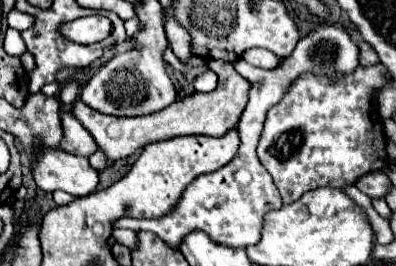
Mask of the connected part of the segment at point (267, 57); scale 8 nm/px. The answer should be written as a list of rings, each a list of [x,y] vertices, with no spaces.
[[[248,49],[244,55],[242,55],[244,61],[256,65],[256,67],[262,67],[262,69],[274,69],[280,61],[280,57],[276,57],[274,53],[266,51],[266,49]]]

